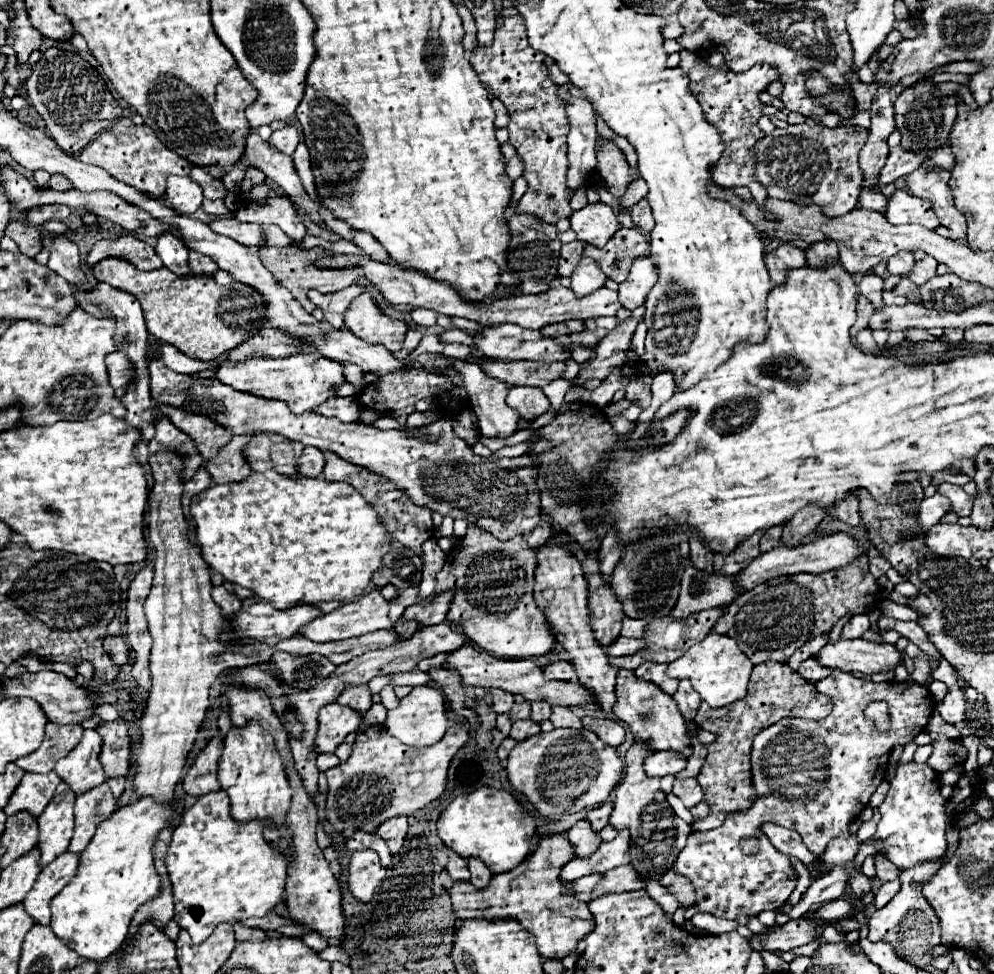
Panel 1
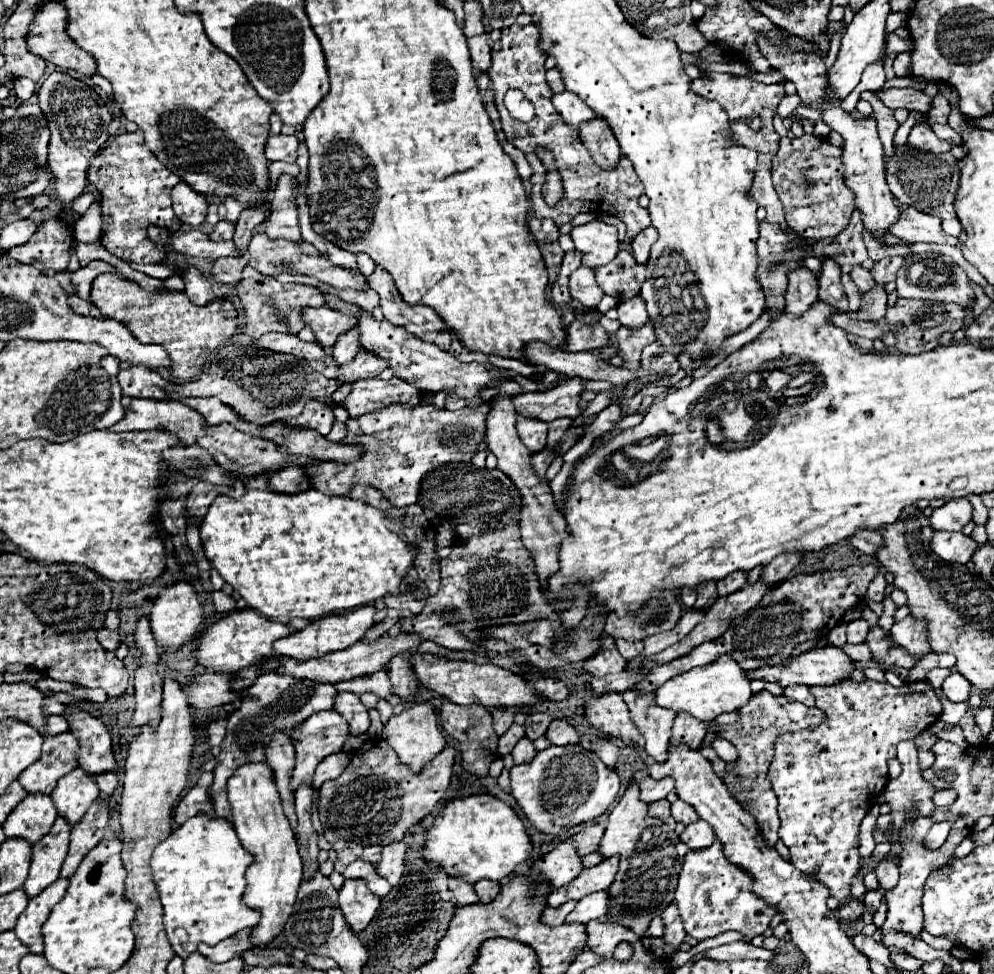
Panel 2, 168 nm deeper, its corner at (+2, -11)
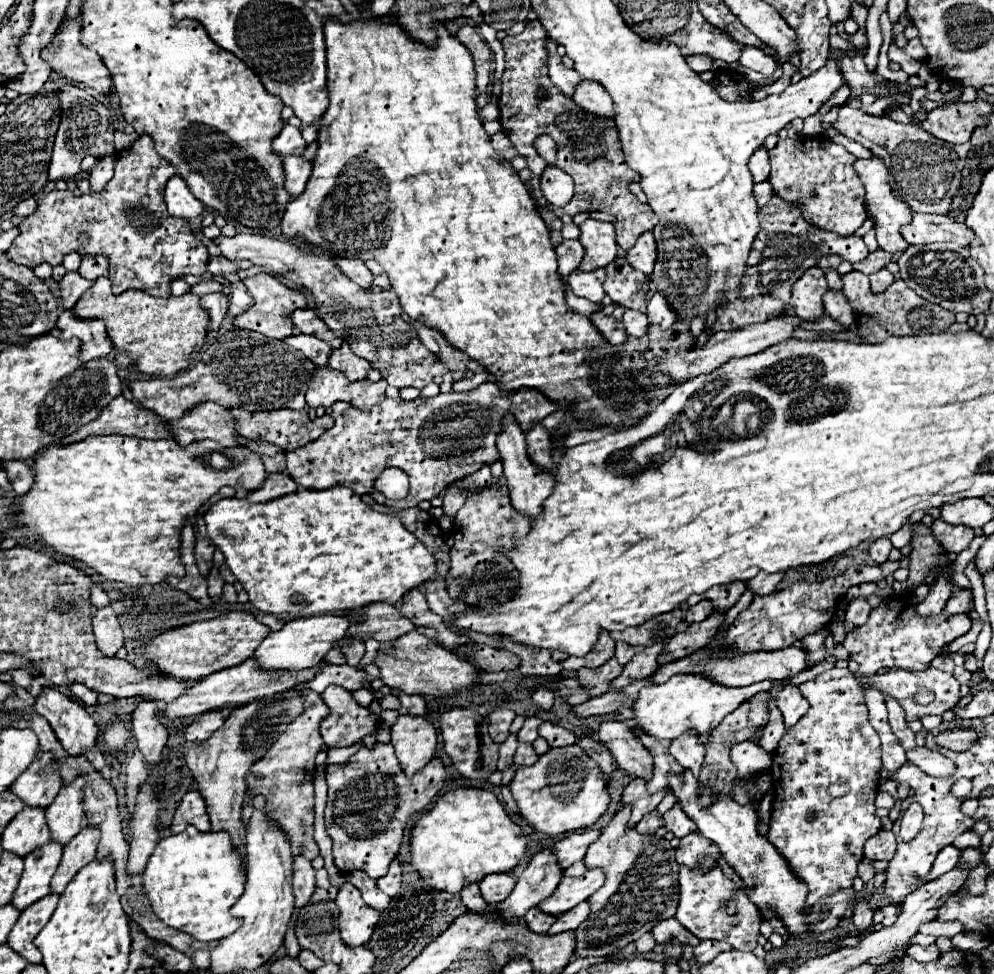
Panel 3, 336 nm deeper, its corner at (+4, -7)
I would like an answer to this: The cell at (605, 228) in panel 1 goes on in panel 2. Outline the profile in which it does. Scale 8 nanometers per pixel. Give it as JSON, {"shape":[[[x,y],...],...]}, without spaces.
{"shape":[[[592,220],[584,226],[574,226],[570,236],[576,244],[576,250],[582,252],[582,266],[586,268],[600,268],[608,264],[620,250],[616,228],[600,220]]]}

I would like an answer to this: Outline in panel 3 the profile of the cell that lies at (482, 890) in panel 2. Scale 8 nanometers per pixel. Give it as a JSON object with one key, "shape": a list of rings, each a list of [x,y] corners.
{"shape":[[[490,874],[480,880],[480,892],[482,892],[482,898],[490,906],[494,906],[506,900],[506,896],[514,890],[514,884],[516,880],[510,874]]]}

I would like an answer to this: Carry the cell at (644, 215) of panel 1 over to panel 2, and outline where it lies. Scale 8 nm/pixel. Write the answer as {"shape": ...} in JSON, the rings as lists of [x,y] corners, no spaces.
{"shape":[[[650,226],[646,230],[642,230],[634,242],[632,242],[632,256],[638,264],[646,264],[648,262],[648,256],[650,256],[650,246],[654,244],[656,240],[656,230]]]}

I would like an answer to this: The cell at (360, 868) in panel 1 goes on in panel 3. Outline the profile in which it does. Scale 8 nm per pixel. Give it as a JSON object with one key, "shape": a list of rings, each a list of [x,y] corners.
{"shape":[[[346,882],[340,888],[340,892],[336,896],[336,904],[340,910],[338,930],[340,930],[344,944],[348,944],[348,946],[366,944],[372,936],[372,930],[374,930],[378,918],[380,918],[380,912],[366,906],[358,888],[350,882]]]}

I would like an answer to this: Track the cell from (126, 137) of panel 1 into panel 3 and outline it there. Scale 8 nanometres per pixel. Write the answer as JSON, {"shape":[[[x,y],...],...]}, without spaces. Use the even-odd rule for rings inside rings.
{"shape":[[[140,136],[130,148],[120,150],[116,156],[116,172],[104,192],[94,194],[89,190],[83,194],[76,194],[69,190],[52,190],[46,194],[40,202],[34,214],[26,216],[20,222],[20,236],[14,240],[10,250],[6,254],[12,256],[16,264],[24,266],[38,266],[42,262],[48,262],[52,266],[62,264],[62,258],[76,250],[80,254],[104,254],[110,258],[110,280],[114,284],[114,292],[126,292],[126,290],[142,290],[150,296],[170,296],[168,282],[172,278],[180,278],[184,274],[202,276],[206,272],[208,264],[208,250],[206,246],[192,234],[188,220],[168,216],[166,204],[164,204],[164,186],[166,182],[176,174],[174,166],[162,160],[152,146],[150,136]],[[86,232],[90,236],[86,246],[78,244],[78,234]]]}

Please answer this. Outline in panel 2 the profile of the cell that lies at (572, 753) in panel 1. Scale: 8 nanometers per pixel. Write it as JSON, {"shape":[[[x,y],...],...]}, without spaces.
{"shape":[[[550,746],[534,756],[528,764],[512,766],[512,796],[532,822],[544,834],[560,836],[576,824],[602,816],[618,796],[620,778],[594,752],[582,746]]]}

